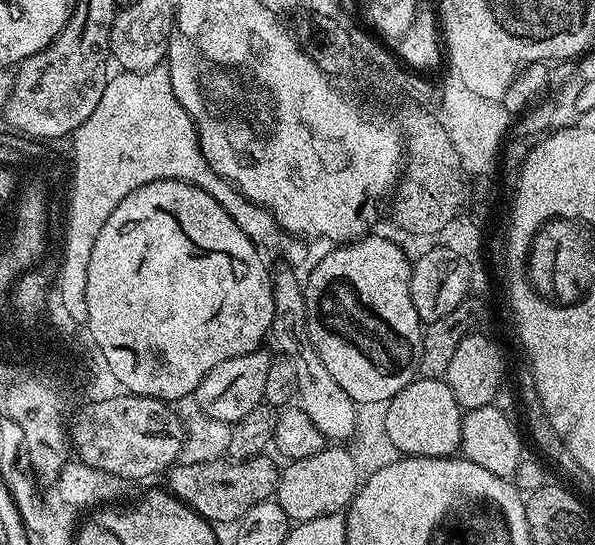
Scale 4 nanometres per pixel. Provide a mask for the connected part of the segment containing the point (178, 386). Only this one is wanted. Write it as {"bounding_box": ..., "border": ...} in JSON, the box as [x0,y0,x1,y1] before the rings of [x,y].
{"bounding_box":[87,179,274,403],"border":[[[162,179],[130,191],[130,195],[126,195],[126,199],[122,199],[122,203],[118,203],[118,207],[110,211],[110,217],[102,225],[102,231],[98,231],[98,239],[94,239],[94,251],[90,251],[91,270],[87,277],[92,329],[95,330],[97,341],[103,346],[112,369],[115,369],[120,379],[146,397],[157,397],[159,401],[174,403],[178,397],[191,398],[200,380],[211,369],[218,367],[218,363],[226,363],[226,359],[234,359],[238,355],[246,355],[261,348],[272,332],[274,277],[271,272],[268,274],[268,269],[260,257],[263,257],[261,250],[248,238],[246,231],[242,231],[242,227],[238,227],[238,223],[234,223],[234,219],[230,219],[230,215],[222,211],[222,207],[214,198],[206,195],[206,191],[196,185]]]}

